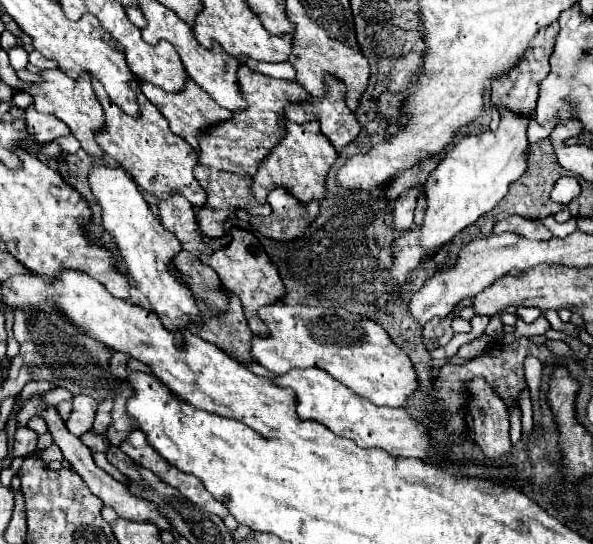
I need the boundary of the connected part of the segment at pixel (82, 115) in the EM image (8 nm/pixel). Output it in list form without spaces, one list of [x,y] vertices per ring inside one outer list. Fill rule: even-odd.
[[[48,69],[48,71],[42,71],[40,73],[46,81],[44,83],[36,83],[32,85],[30,89],[26,89],[32,97],[34,97],[34,107],[38,107],[40,113],[46,113],[46,115],[54,115],[58,117],[60,121],[64,121],[72,135],[80,141],[82,149],[90,155],[90,157],[104,157],[104,151],[98,147],[98,143],[94,141],[94,135],[98,131],[102,131],[104,127],[104,111],[102,111],[102,105],[98,103],[96,99],[96,93],[88,81],[86,75],[82,75],[80,81],[74,81],[72,77],[68,77],[64,71],[60,69]]]

